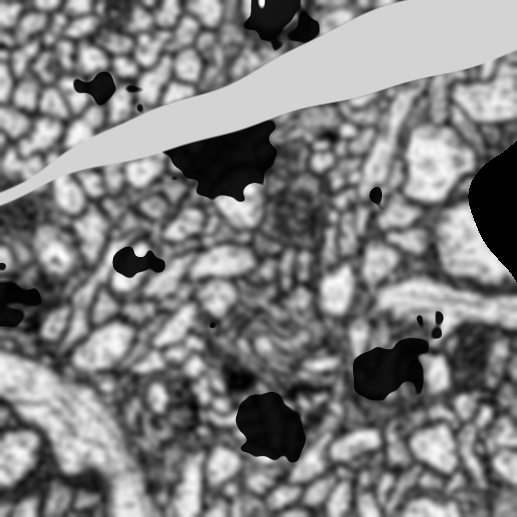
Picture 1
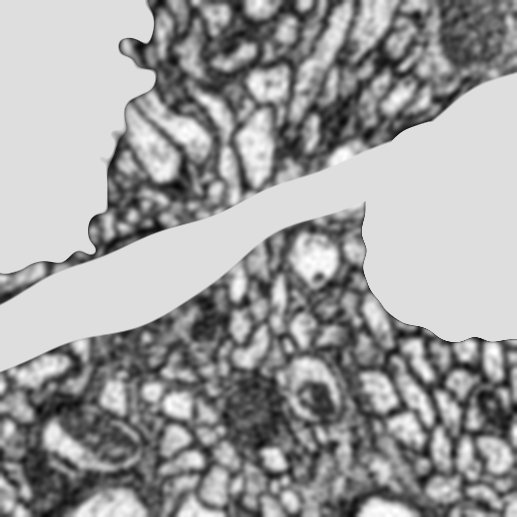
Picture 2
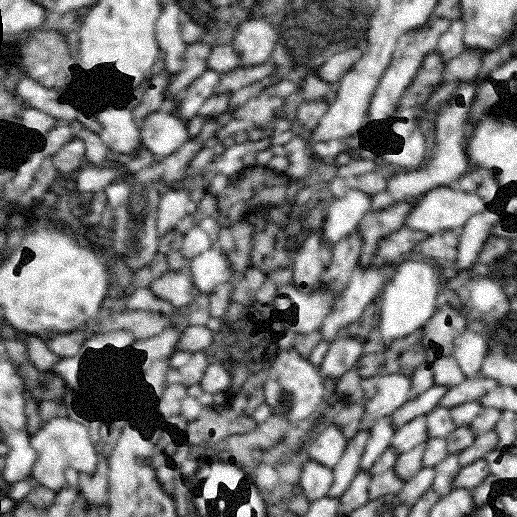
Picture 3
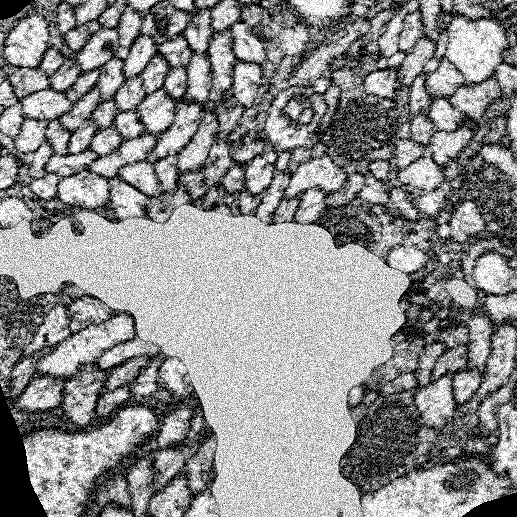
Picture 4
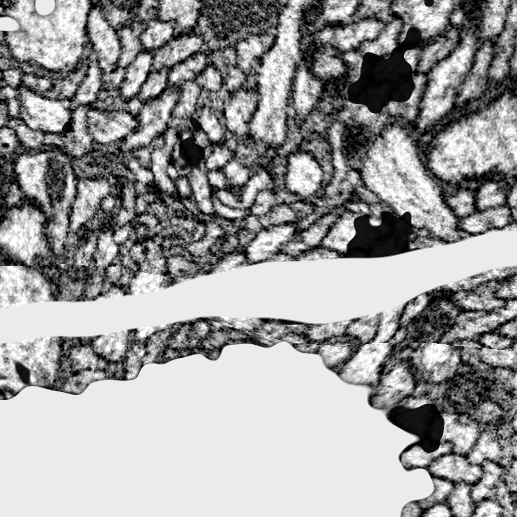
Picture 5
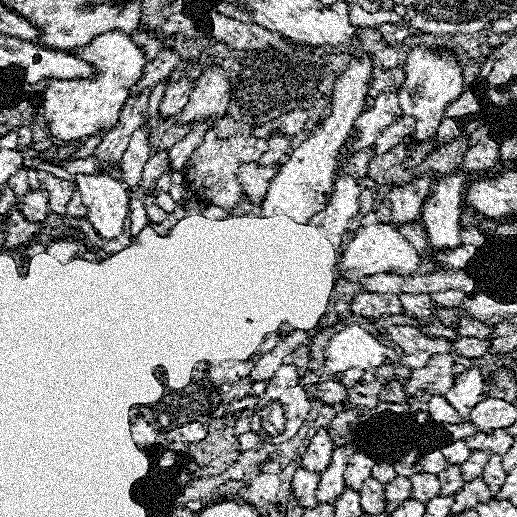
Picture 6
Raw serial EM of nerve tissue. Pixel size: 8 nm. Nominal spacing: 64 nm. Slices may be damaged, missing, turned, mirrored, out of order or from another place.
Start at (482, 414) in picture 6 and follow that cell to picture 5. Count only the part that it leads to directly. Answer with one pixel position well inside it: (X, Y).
(464, 431)

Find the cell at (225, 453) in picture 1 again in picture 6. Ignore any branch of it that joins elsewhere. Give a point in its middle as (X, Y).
(256, 180)

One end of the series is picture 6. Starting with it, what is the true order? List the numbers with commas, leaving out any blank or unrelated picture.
6, 4, 2, 3, 5, 1

